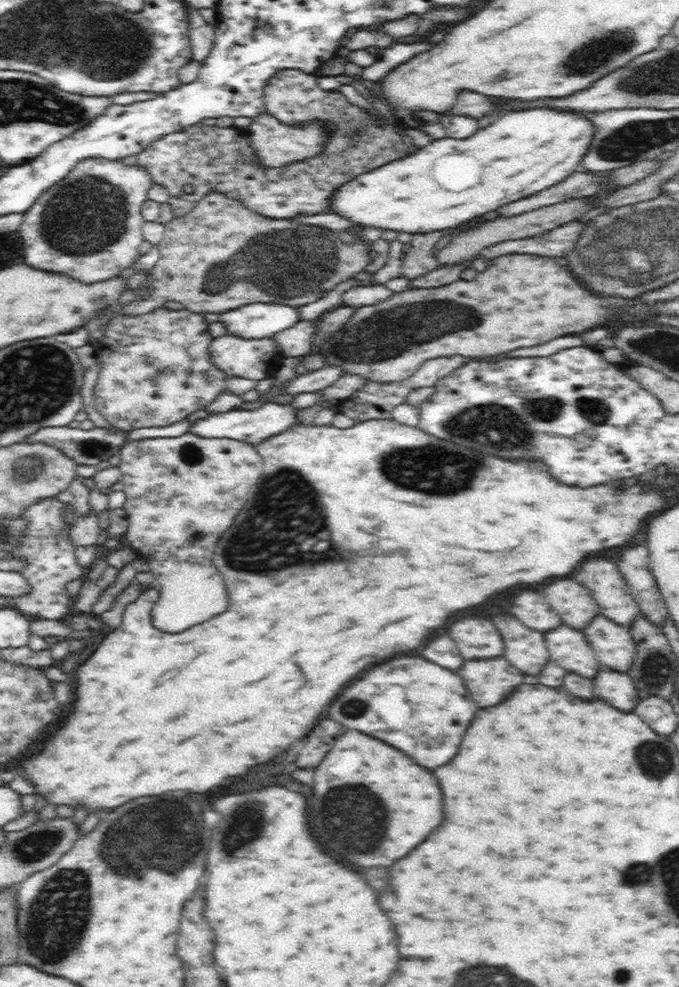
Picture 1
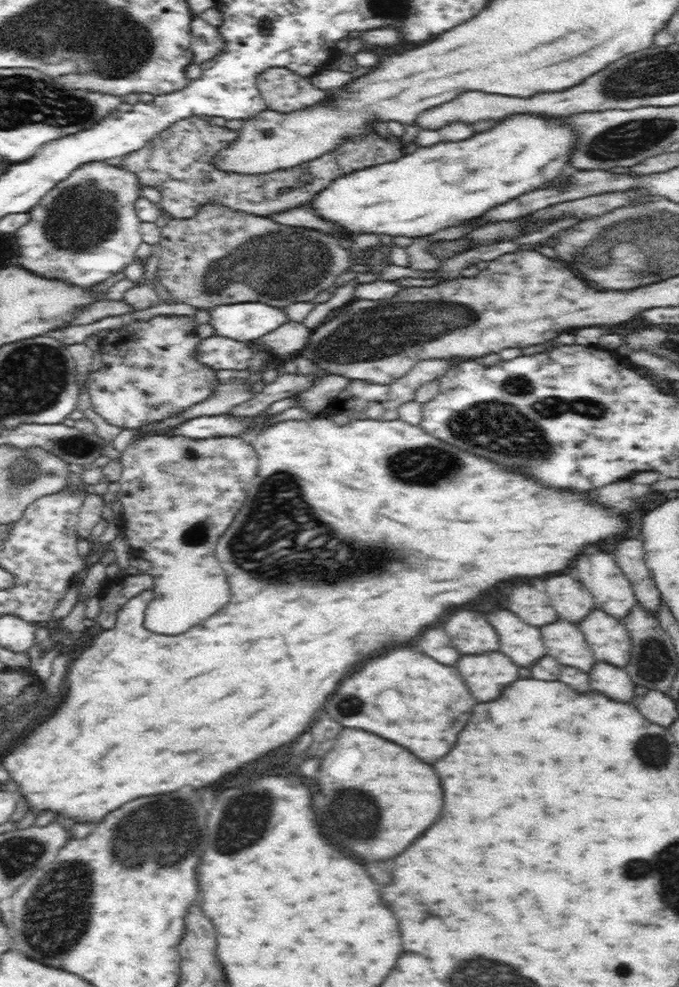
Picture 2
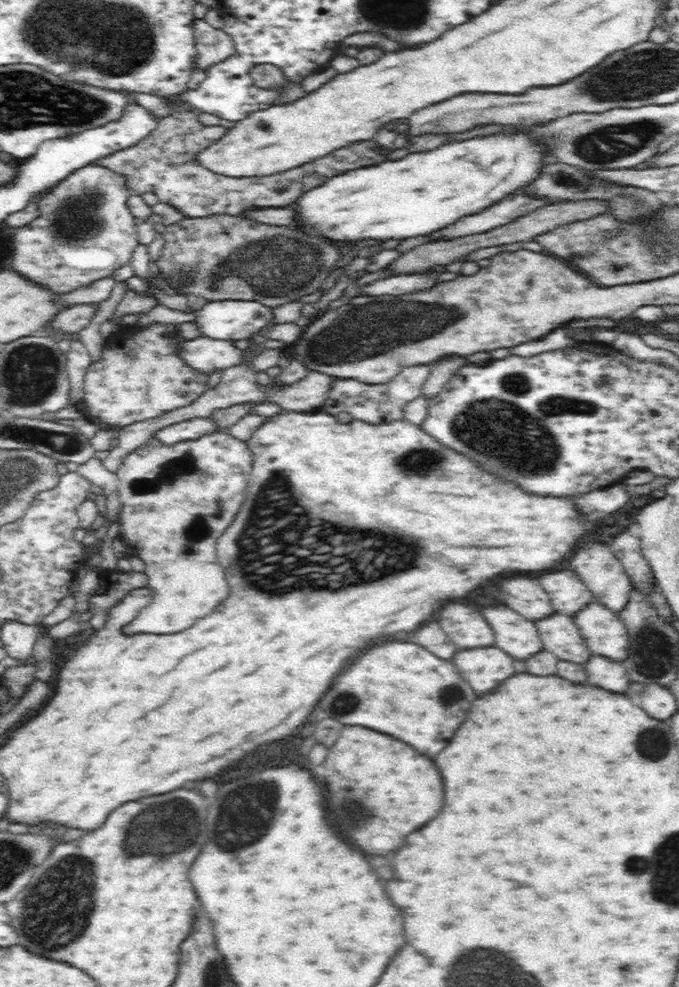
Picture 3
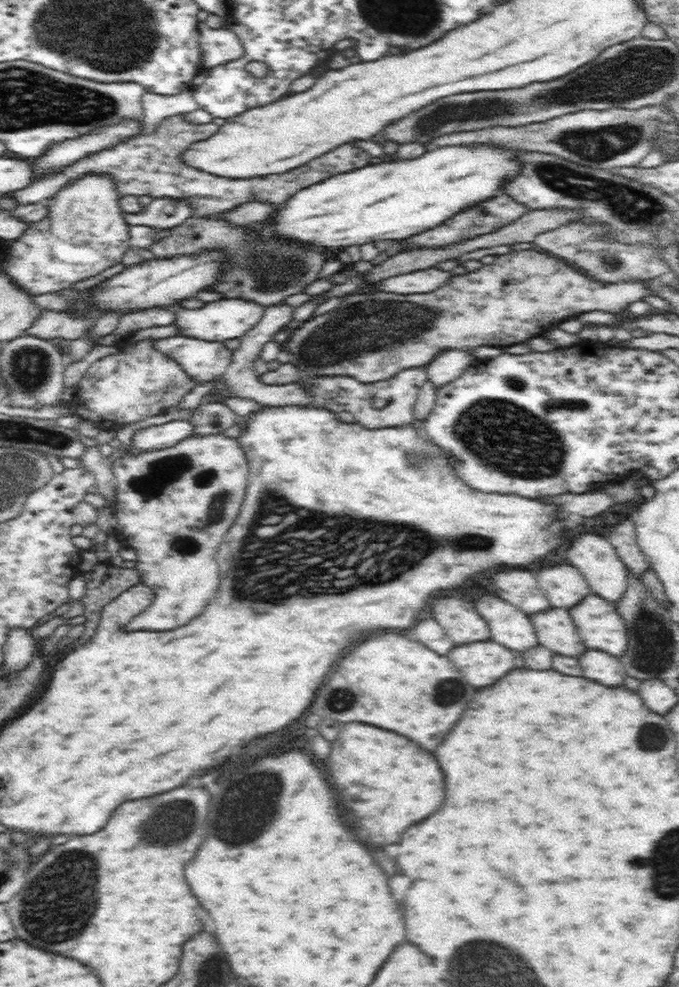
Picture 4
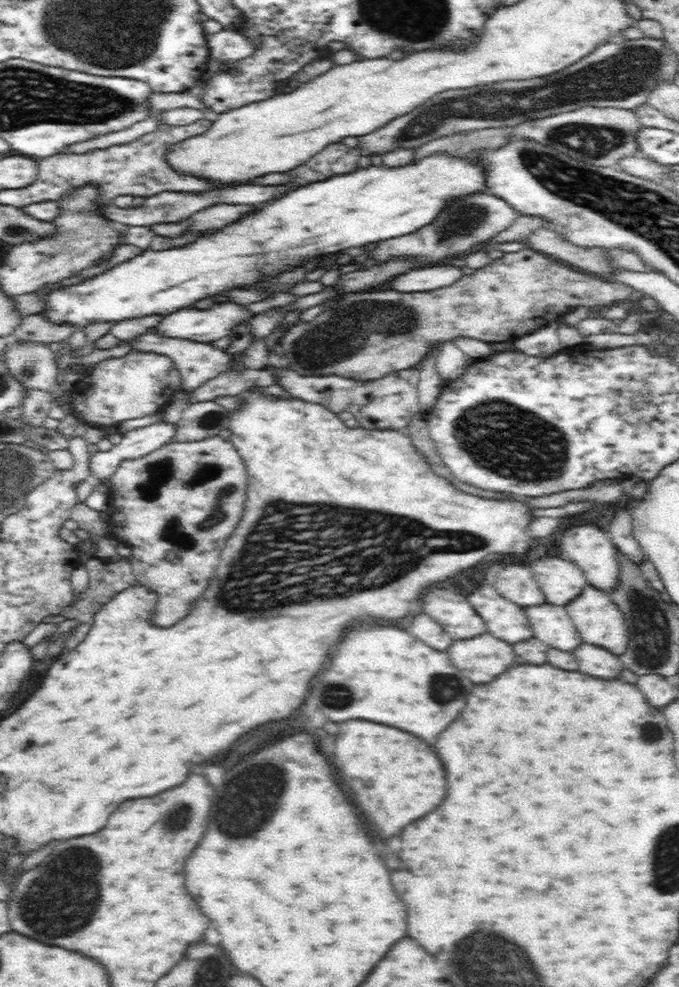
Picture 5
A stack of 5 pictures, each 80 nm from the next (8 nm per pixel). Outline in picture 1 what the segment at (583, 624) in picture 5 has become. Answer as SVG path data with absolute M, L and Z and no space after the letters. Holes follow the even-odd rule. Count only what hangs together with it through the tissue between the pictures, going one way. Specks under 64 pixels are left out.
M599 614L583 633L603 669L629 672L636 656L636 643L628 628Z

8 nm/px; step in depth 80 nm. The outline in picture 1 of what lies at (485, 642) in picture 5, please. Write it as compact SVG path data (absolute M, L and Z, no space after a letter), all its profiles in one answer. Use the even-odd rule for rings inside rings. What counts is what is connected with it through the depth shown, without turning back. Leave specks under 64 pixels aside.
M505 659L466 662L458 672L478 708L492 708L508 698L520 684L529 681Z

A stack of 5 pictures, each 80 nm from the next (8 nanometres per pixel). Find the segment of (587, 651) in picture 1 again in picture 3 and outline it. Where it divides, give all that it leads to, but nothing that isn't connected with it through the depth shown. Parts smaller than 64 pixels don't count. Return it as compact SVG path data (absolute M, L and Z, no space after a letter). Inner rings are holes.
M555 612L550 618L534 624L540 633L544 650L555 654L559 660L584 667L592 658L592 651L588 648L573 617Z

